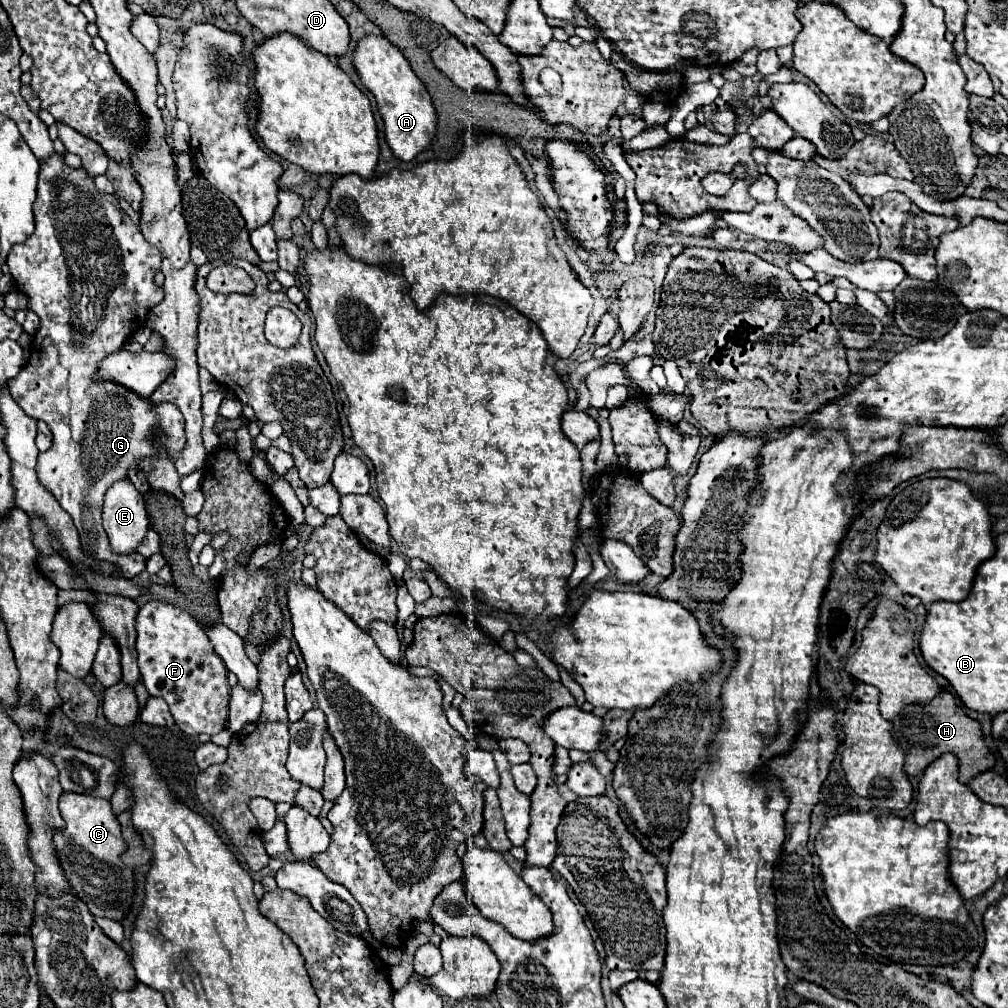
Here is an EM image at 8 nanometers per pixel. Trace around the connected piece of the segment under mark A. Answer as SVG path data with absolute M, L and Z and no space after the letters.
M369 35L367 39L359 41L359 47L353 55L353 63L363 85L377 99L379 113L383 115L385 121L385 137L391 151L401 161L413 161L419 153L427 151L437 133L437 109L433 107L425 83L421 83L405 55L385 37Z

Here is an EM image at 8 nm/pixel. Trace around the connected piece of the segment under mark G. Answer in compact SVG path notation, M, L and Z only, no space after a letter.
M55 153L55 159L51 159L51 163L47 163L47 167L41 165L41 171L39 171L39 185L37 185L37 199L33 203L33 213L35 213L35 233L21 245L15 245L7 257L7 265L11 269L11 275L17 283L17 289L21 293L25 293L29 297L29 309L35 311L41 319L41 327L39 331L35 333L35 339L33 339L33 345L31 345L31 357L27 361L27 365L13 377L9 379L9 389L11 389L11 395L13 399L19 403L19 407L31 415L33 419L43 419L51 433L53 433L53 445L51 445L51 451L45 451L39 455L39 461L37 461L37 475L39 475L39 481L55 495L55 499L59 501L59 505L71 515L71 519L75 521L77 525L77 531L81 535L81 543L83 543L83 551L91 551L91 555L95 555L95 559L107 559L109 563L119 563L119 567L123 567L123 573L125 577L135 577L139 575L143 569L145 569L145 557L137 553L137 557L119 557L111 551L109 547L109 539L107 539L107 533L103 529L103 499L105 499L105 493L111 485L115 485L117 481L121 479L127 479L129 477L129 469L139 469L139 461L145 459L145 457L157 457L159 455L159 447L167 453L167 457L171 461L179 459L183 449L185 449L185 443L187 443L187 437L185 437L185 419L183 419L183 413L173 405L173 403L151 403L151 399L145 399L137 393L133 393L131 389L111 381L111 379L99 379L99 363L109 357L111 353L117 353L123 349L125 341L129 341L137 329L141 325L145 325L145 319L147 319L147 313L151 311L151 307L159 305L159 301L163 299L163 287L155 285L155 271L159 271L161 267L161 255L159 251L155 251L155 247L151 247L139 227L129 219L129 215L121 209L119 201L115 195L107 195L103 191L99 191L93 183L93 179L85 173L85 169L71 169L65 165L63 161L63 155Z

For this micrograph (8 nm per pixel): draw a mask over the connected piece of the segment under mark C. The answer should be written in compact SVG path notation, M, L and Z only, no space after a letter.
M63 793L59 807L65 829L55 831L53 845L65 879L95 917L121 921L133 901L133 869L119 863L119 855L125 851L125 841L121 837L121 825L111 811L111 803L89 795Z

